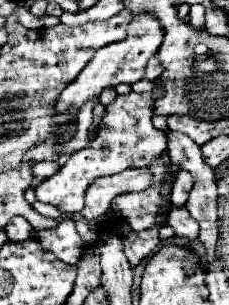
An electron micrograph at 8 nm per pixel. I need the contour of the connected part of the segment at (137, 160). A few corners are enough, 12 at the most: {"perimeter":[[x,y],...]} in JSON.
{"perimeter":[[150,93],[118,95],[84,149],[36,187],[74,213],[98,177],[166,151]]}

